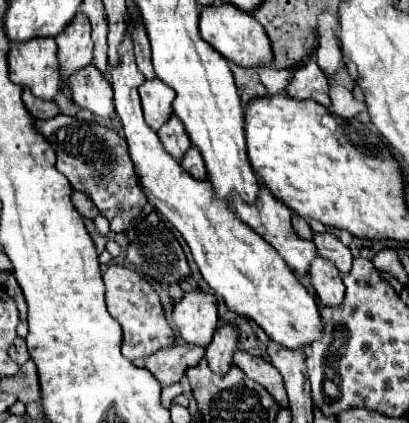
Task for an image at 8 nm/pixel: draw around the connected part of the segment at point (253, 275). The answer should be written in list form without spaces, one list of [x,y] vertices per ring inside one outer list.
[[[127,33],[125,39],[121,41],[119,47],[119,67],[111,69],[111,87],[115,93],[115,111],[121,117],[123,123],[123,131],[125,131],[125,139],[129,145],[129,153],[131,153],[131,161],[135,165],[135,173],[139,177],[139,185],[143,189],[143,193],[147,195],[149,203],[153,203],[161,215],[183,235],[183,239],[187,241],[193,259],[203,275],[203,279],[209,283],[209,287],[219,293],[227,307],[243,317],[253,319],[267,335],[269,339],[273,339],[275,343],[289,347],[289,349],[301,349],[309,343],[313,343],[315,339],[319,339],[323,335],[323,319],[319,315],[317,303],[315,299],[309,295],[309,291],[297,281],[295,273],[281,261],[279,253],[257,233],[253,231],[249,225],[245,225],[233,207],[229,207],[227,201],[217,199],[213,185],[209,179],[199,181],[193,179],[179,161],[175,161],[165,147],[161,145],[157,133],[153,129],[149,129],[149,125],[143,119],[143,111],[141,111],[141,101],[139,101],[139,93],[137,87],[145,81],[145,77],[139,73],[137,65],[135,65],[135,55],[133,55],[133,39]]]

